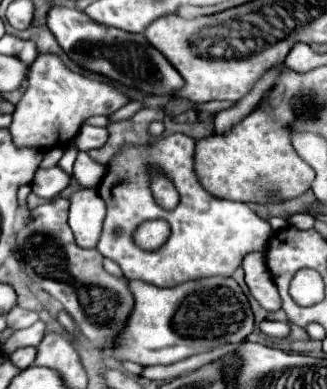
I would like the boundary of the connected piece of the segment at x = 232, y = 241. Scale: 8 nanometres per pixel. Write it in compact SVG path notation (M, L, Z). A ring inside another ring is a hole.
M176 133L156 141L152 147L122 147L110 159L108 171L98 187L108 215L96 249L116 261L126 279L138 279L156 287L174 287L202 277L230 277L248 253L266 249L272 235L270 223L260 219L246 203L224 201L204 191L194 170L195 147L196 139ZM150 167L162 167L174 181L180 193L176 209L166 211L156 205L148 185ZM148 219L164 219L172 229L168 241L156 251L144 251L132 243L134 229Z

